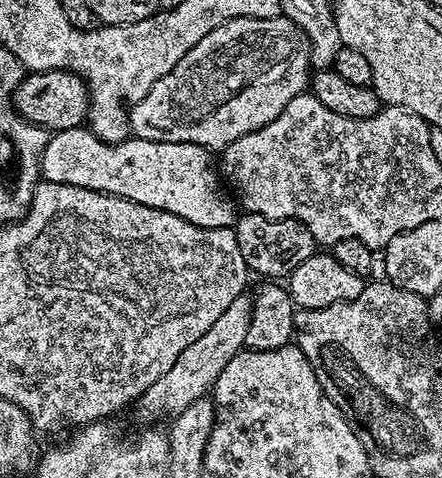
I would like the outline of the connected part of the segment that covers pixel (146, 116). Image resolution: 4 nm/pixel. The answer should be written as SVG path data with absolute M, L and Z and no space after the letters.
M285 16L229 19L229 23L209 31L169 75L157 79L141 103L130 106L131 133L150 141L193 143L209 151L222 151L233 139L241 139L241 135L249 135L249 131L257 131L277 119L292 99L304 93L312 76L311 43L297 23Z

